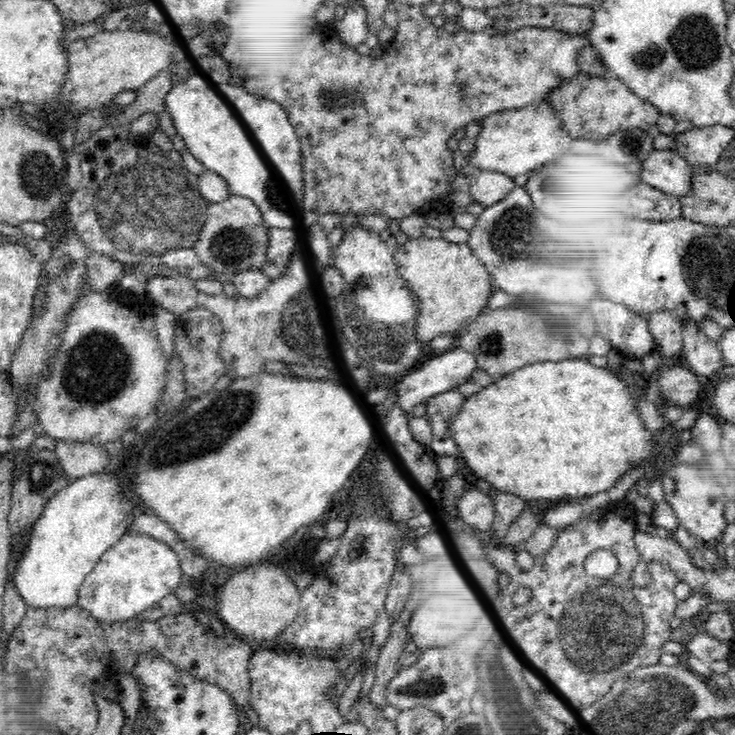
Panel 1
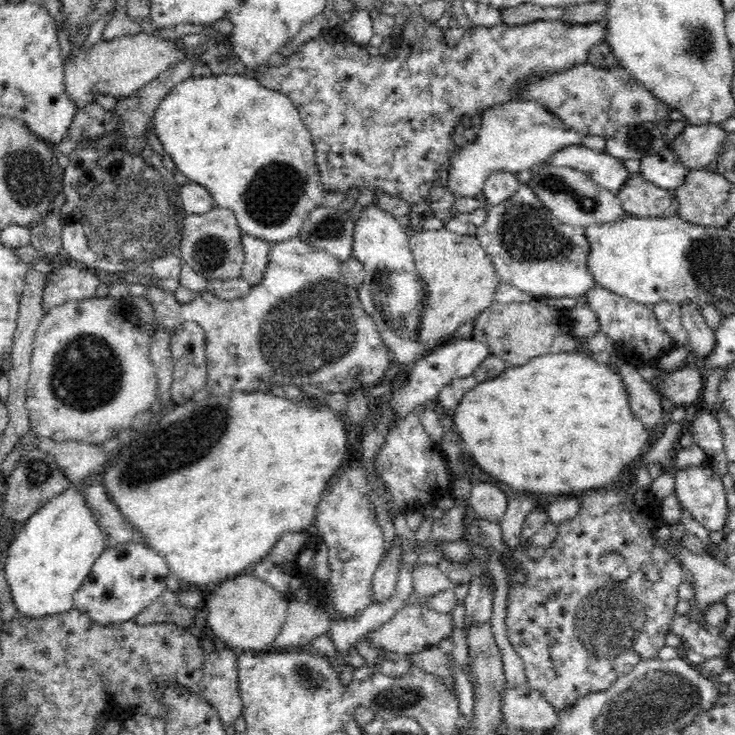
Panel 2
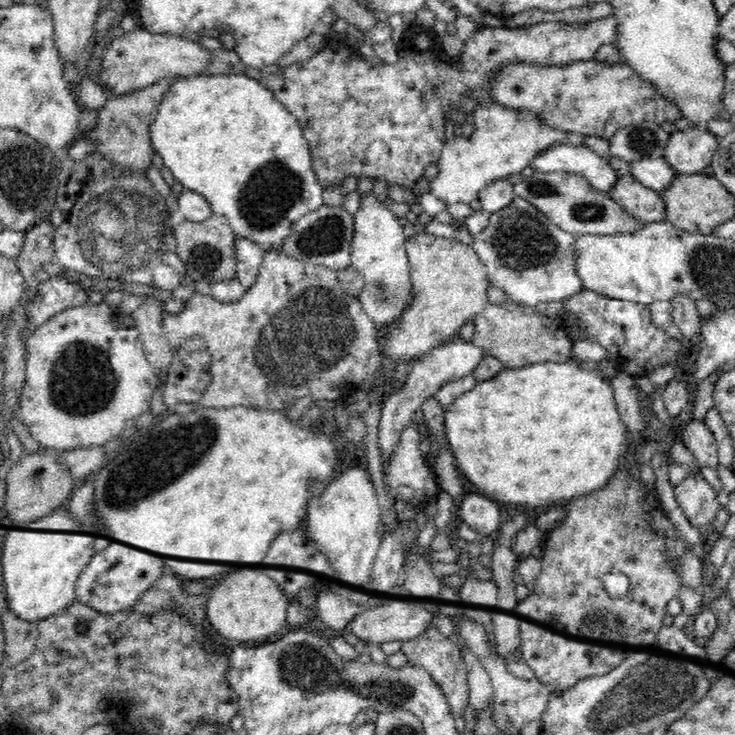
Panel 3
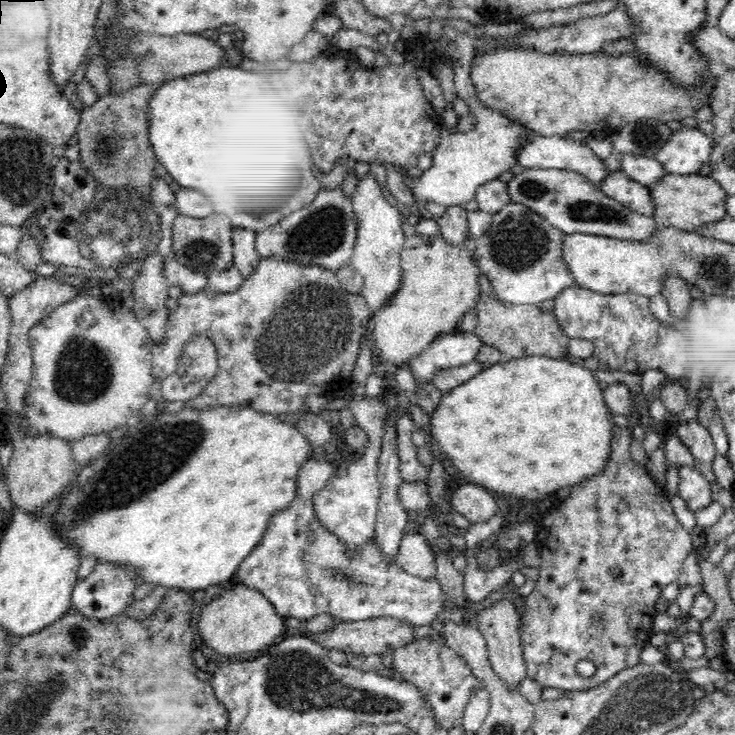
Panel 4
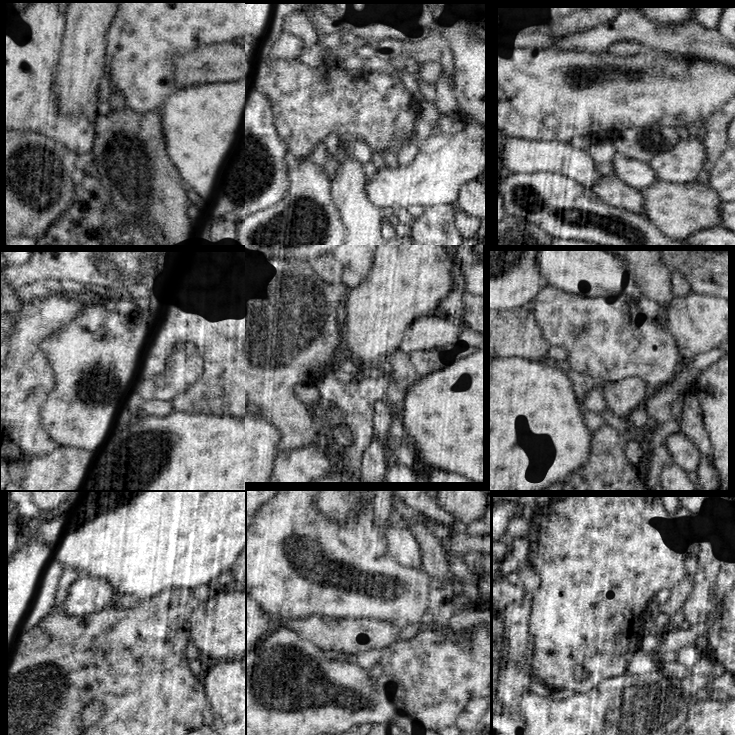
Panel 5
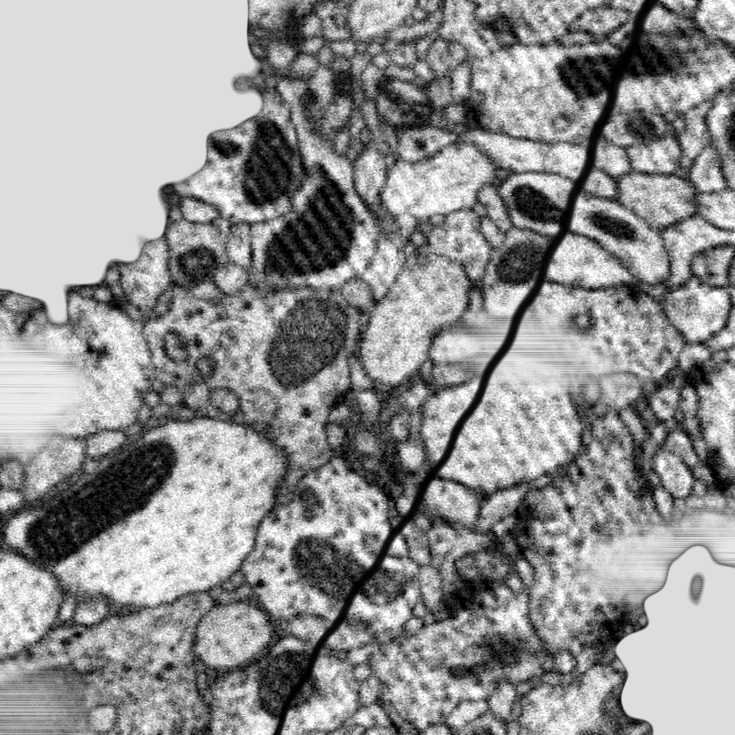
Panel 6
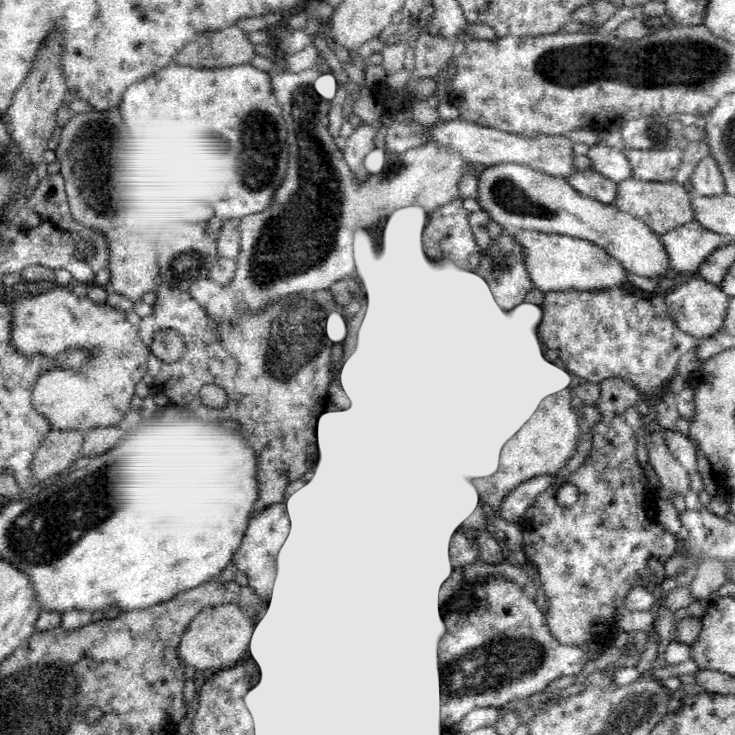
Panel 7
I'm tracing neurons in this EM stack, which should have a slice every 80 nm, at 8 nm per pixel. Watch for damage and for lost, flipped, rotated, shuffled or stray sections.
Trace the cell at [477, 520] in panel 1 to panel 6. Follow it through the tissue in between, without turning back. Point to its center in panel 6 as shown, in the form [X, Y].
[454, 503]

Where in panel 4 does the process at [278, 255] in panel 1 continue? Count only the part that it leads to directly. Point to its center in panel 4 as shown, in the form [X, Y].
[245, 257]

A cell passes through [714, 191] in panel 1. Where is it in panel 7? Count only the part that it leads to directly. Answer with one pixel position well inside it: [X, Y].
[663, 206]

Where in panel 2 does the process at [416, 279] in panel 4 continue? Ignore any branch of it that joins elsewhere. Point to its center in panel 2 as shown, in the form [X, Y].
[459, 279]

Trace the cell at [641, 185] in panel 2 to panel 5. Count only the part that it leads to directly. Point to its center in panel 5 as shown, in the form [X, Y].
[612, 190]

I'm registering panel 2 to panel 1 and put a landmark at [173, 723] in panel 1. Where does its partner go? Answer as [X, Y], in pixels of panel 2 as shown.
[167, 726]

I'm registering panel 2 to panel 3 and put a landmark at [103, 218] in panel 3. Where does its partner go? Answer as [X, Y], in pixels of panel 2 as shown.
[104, 213]

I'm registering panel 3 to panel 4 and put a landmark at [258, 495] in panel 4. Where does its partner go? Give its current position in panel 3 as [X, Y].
[256, 503]

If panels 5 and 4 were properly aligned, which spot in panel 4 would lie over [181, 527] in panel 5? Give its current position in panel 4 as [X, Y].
[183, 529]

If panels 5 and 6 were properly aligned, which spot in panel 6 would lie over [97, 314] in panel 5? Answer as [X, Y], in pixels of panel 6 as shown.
[79, 301]

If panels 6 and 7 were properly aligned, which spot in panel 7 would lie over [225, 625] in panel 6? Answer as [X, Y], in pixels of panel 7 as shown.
[218, 621]

